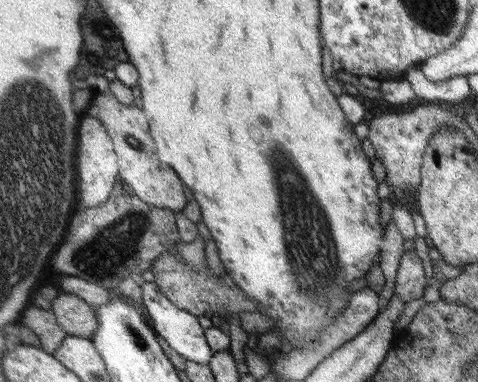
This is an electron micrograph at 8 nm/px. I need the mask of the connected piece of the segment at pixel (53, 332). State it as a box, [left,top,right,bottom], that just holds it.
[21,306,67,355]

